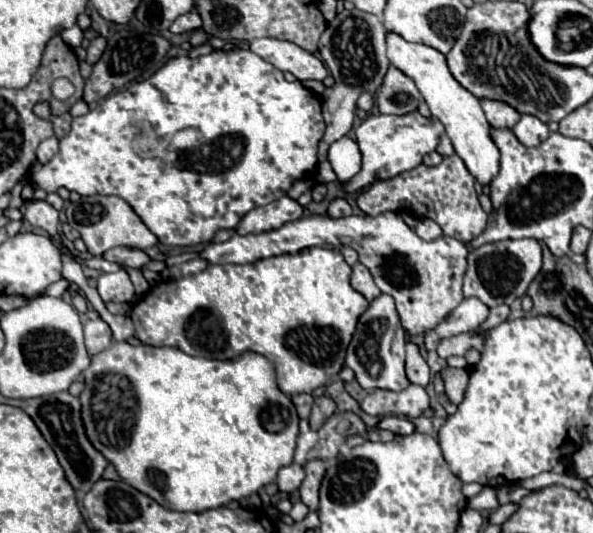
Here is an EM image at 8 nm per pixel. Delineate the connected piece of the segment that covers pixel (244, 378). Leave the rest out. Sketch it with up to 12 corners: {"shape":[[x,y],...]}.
{"shape":[[128,345],[80,413],[166,509],[248,497],[294,461],[274,367]]}

